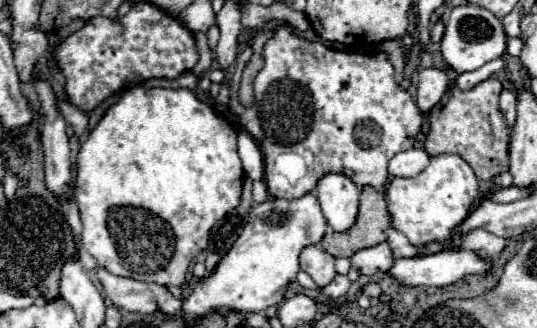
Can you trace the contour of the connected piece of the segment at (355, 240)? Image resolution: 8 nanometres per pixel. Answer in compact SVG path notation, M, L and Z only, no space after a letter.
M374 187L362 189L356 223L342 233L326 233L320 245L334 257L350 257L358 249L374 247L386 241L384 229L390 227L384 193Z

